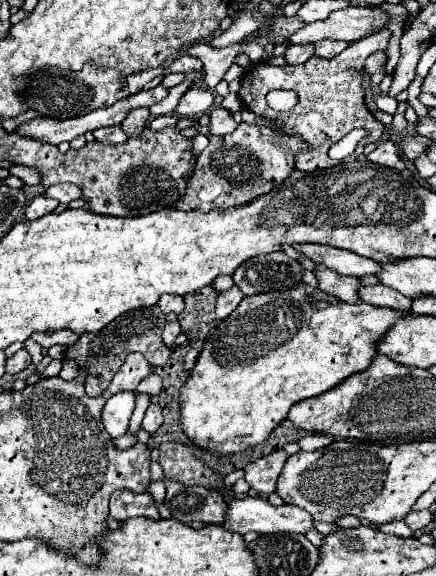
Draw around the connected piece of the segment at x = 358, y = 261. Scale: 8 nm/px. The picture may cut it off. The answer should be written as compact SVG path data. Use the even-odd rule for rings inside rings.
M297 244L295 246L301 254L311 258L315 264L325 264L327 268L335 270L341 276L367 276L377 274L381 270L381 264L375 260L369 260L365 256L357 256L349 250L339 250L331 246L321 244Z

